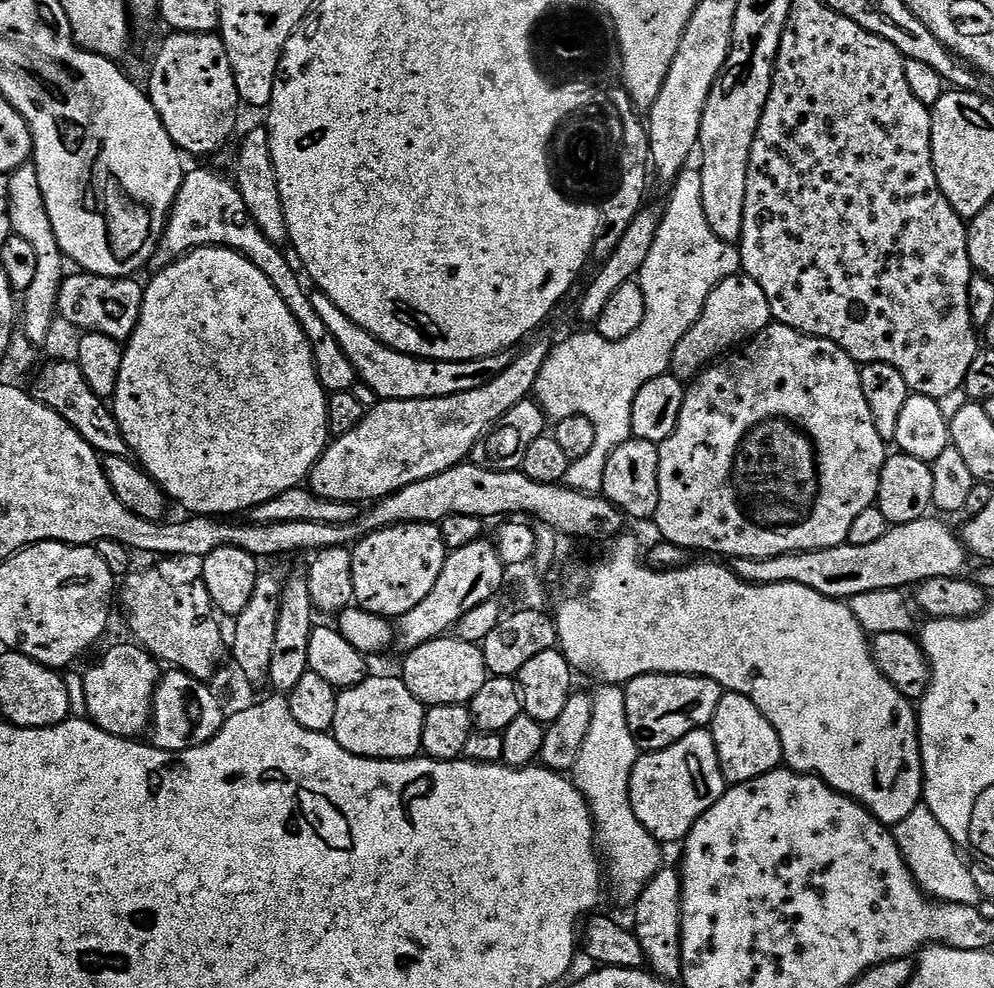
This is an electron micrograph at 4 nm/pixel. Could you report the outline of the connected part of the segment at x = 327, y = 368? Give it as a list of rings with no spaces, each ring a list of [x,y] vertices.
[[[196,168],[185,171],[184,181],[174,198],[172,213],[168,216],[168,224],[164,228],[164,239],[154,257],[157,269],[165,268],[173,260],[186,255],[194,248],[232,248],[241,252],[246,259],[254,262],[266,278],[270,278],[270,286],[282,294],[286,306],[290,306],[290,314],[302,326],[306,338],[312,347],[314,362],[318,370],[318,378],[325,392],[350,392],[357,387],[358,377],[354,366],[350,366],[350,358],[342,354],[342,346],[334,342],[334,334],[330,334],[322,318],[314,310],[314,302],[309,289],[300,285],[301,274],[294,273],[286,262],[281,245],[270,242],[262,230],[258,230],[258,222],[250,218],[250,210],[246,210],[246,202],[242,202],[242,194],[235,183],[208,168]]]

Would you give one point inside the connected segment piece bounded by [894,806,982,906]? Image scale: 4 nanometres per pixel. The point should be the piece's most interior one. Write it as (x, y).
(932, 857)

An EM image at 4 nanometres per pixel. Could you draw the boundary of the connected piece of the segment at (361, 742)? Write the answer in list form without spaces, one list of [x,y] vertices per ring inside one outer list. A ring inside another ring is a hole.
[[[369,675],[358,686],[343,689],[337,695],[338,710],[334,710],[334,726],[330,736],[355,756],[365,756],[367,760],[411,760],[422,752],[422,726],[424,725],[425,705],[402,683],[401,677]]]

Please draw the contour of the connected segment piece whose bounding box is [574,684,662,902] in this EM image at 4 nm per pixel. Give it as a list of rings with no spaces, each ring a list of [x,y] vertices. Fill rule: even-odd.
[[[615,684],[597,689],[597,692],[591,693],[594,714],[590,717],[586,742],[582,742],[582,754],[578,754],[574,783],[588,801],[592,820],[596,824],[598,844],[610,869],[611,883],[612,880],[616,883],[622,899],[634,902],[662,867],[662,845],[652,837],[650,830],[646,830],[646,826],[642,826],[642,822],[638,822],[638,814],[634,814],[634,806],[630,806],[630,774],[638,759],[638,749],[626,718],[624,689]]]

